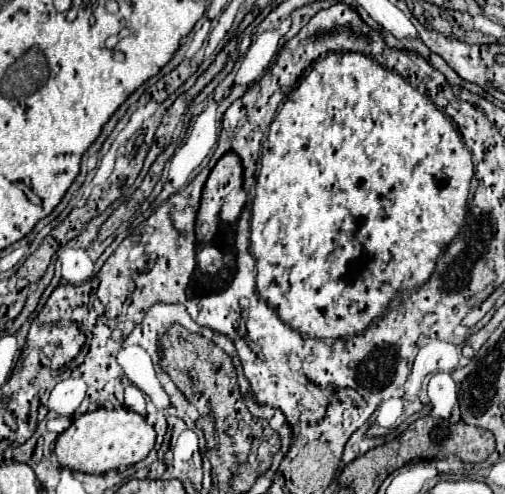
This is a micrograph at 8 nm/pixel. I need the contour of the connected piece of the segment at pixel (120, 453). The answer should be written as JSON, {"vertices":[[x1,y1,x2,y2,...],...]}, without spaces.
{"vertices":[[97,409,73,419,71,427,57,437,55,455,61,467,81,473,105,473,143,461,155,445,155,429,131,409]]}

